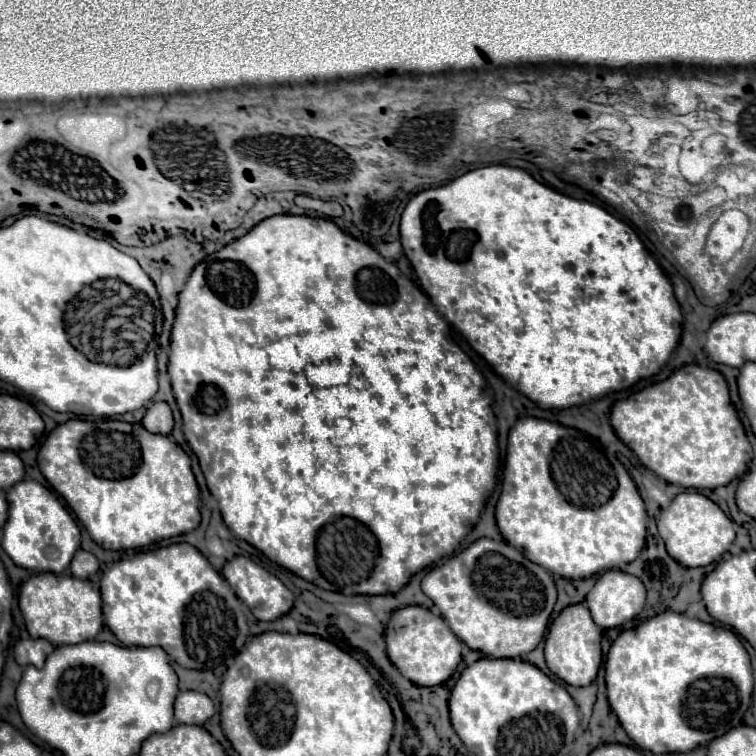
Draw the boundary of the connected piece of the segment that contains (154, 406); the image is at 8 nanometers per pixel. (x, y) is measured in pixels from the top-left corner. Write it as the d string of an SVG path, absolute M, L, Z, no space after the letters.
M150 403L148 411L142 419L144 429L148 429L150 433L160 433L160 435L170 435L174 419L172 419L172 411L168 407L168 403Z

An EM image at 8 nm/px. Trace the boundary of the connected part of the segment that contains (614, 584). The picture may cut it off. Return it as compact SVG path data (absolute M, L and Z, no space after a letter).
M618 569L604 571L600 575L600 579L596 581L596 585L590 589L590 593L586 595L586 605L592 613L592 619L602 629L620 627L626 621L632 621L634 617L640 615L640 611L644 609L644 603L646 603L646 589L644 589L642 581L636 575L630 575L630 573L624 573Z

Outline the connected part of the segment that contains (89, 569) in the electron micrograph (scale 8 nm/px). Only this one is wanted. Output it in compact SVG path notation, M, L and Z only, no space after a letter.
M78 549L76 555L72 557L72 563L70 563L70 573L74 577L80 577L80 579L88 579L90 575L98 573L98 559L84 551L84 549Z

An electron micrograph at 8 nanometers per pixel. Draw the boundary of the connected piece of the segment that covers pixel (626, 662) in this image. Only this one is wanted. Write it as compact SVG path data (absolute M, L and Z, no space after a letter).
M664 611L616 637L606 657L606 693L620 725L638 747L654 755L686 753L742 723L752 697L750 657L734 631Z

